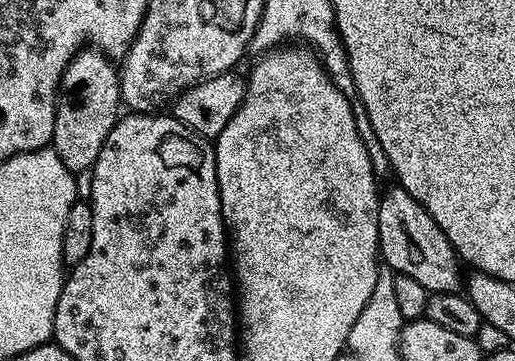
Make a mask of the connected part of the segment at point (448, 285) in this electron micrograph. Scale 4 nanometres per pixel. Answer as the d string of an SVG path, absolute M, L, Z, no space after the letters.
M401 186L393 187L387 192L385 189L378 197L378 250L385 267L391 268L399 276L416 278L416 282L420 282L420 286L424 286L431 294L459 291L464 284L464 271L462 272L463 265L452 242L448 242L444 230L436 226L432 214L428 214L428 210L424 210L424 206L420 206L420 202L416 202L416 198L408 194L408 190Z

